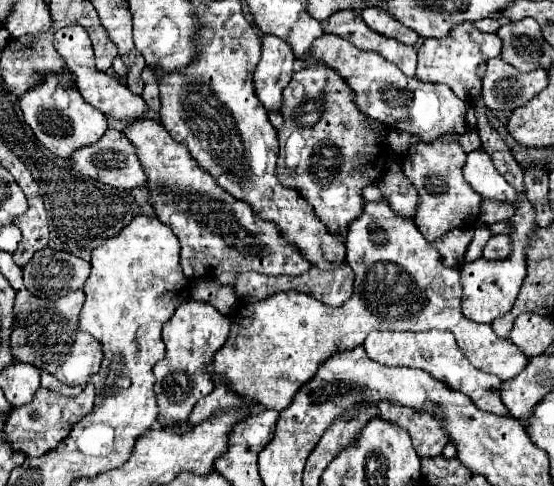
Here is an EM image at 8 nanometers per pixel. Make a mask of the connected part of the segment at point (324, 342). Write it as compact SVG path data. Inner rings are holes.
M367 201L361 217L357 217L345 235L347 245L347 263L355 271L355 295L337 309L321 305L315 297L285 291L275 293L257 303L247 303L237 309L231 323L231 335L227 343L215 353L213 365L217 375L221 375L231 389L241 397L259 403L267 409L283 411L293 401L301 385L305 385L319 369L319 365L329 359L333 353L353 349L365 341L371 331L429 331L429 329L447 329L455 335L463 355L485 373L497 375L501 381L513 379L521 369L525 369L529 357L525 357L511 341L501 339L493 333L489 325L473 323L461 313L461 283L459 269L445 267L441 255L433 245L425 241L415 223L407 217L397 215L387 201Z

